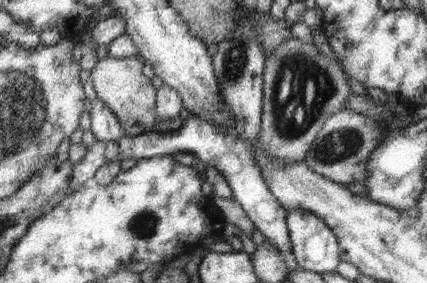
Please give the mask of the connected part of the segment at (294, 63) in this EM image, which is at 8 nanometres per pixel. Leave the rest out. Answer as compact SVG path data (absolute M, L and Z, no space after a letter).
M291 38L265 59L264 98L264 122L261 125L259 145L271 157L294 163L308 157L326 119L350 107L350 99L354 99L354 83L350 83L350 75L346 75L336 58L324 55L315 46L303 43L300 39Z

